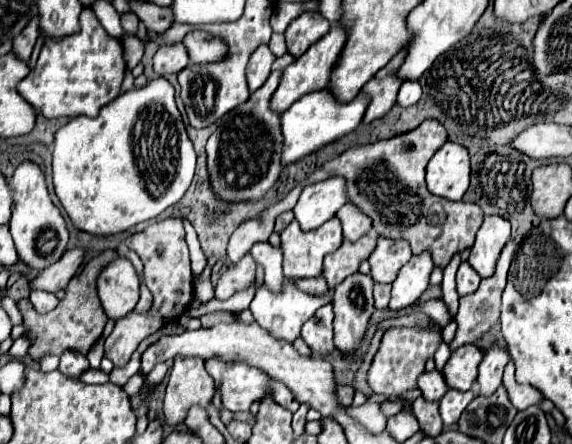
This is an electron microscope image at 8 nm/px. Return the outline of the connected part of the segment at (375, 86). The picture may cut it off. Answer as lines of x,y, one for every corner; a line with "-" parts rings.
398,52
382,70
376,72
376,76
366,82
360,90
360,94
370,96
370,104
366,108
366,114
362,118
362,124
370,124
376,118
382,118
394,104
396,104
396,94
402,84
402,80
396,78
396,68
402,64
404,52

